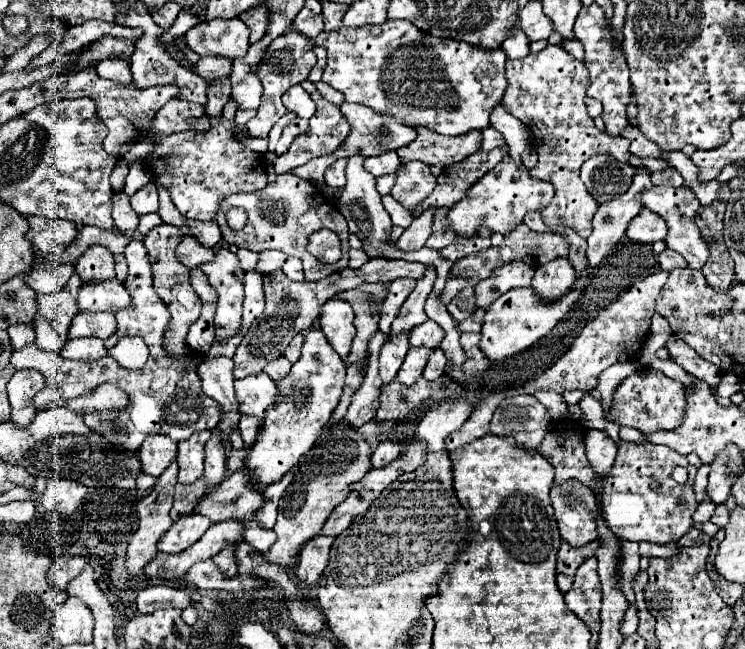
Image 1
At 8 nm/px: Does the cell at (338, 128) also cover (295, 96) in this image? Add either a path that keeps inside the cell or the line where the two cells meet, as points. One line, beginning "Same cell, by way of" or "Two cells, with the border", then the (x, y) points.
Two cells, with the border (301, 84), (306, 93), (314, 100), (316, 106), (316, 112), (309, 120)

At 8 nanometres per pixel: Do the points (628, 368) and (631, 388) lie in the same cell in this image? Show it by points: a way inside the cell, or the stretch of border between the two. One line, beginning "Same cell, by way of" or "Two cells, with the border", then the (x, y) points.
Two cells, with the border (605, 413), (611, 411), (616, 389), (622, 384), (624, 379), (635, 375), (638, 367)

